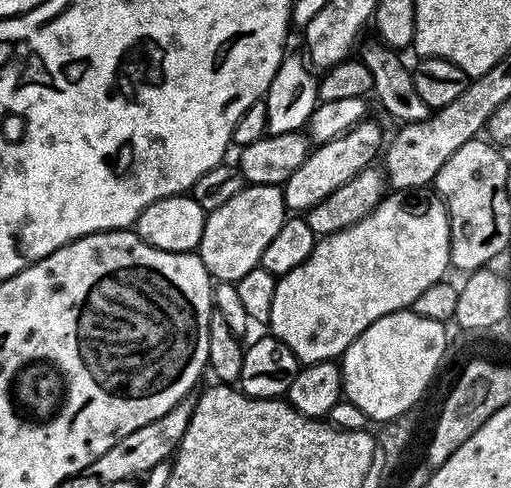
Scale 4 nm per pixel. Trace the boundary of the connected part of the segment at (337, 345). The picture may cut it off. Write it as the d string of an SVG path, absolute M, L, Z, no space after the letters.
M430 189L416 191L391 190L378 202L376 209L372 209L372 213L368 213L368 217L356 221L356 225L331 235L321 236L315 242L308 261L304 261L304 265L296 265L296 269L292 269L287 275L283 275L278 279L276 293L272 297L272 313L268 324L269 334L275 335L280 341L284 341L284 345L288 345L288 349L292 349L292 353L296 353L299 364L337 360L346 352L348 345L352 345L352 341L356 341L356 337L360 337L360 333L364 333L364 329L368 329L368 325L372 325L380 317L390 315L394 311L407 310L416 301L416 297L420 297L420 293L424 293L424 289L428 289L428 285L443 282L447 278L446 271L448 272L449 267L450 218L446 212L446 205L442 201L442 196Z

